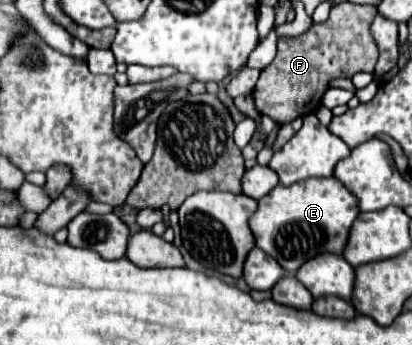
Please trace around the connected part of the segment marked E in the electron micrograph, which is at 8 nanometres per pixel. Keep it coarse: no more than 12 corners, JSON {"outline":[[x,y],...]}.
{"outline":[[334,176],[278,184],[248,224],[288,274],[342,254],[358,212]]}

